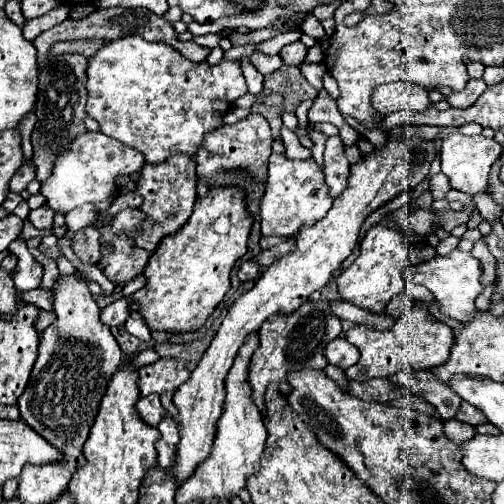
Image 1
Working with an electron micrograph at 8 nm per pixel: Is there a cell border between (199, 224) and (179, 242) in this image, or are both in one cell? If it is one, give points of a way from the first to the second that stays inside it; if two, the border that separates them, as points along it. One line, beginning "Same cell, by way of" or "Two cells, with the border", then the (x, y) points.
Same cell, by way of (188, 231)

